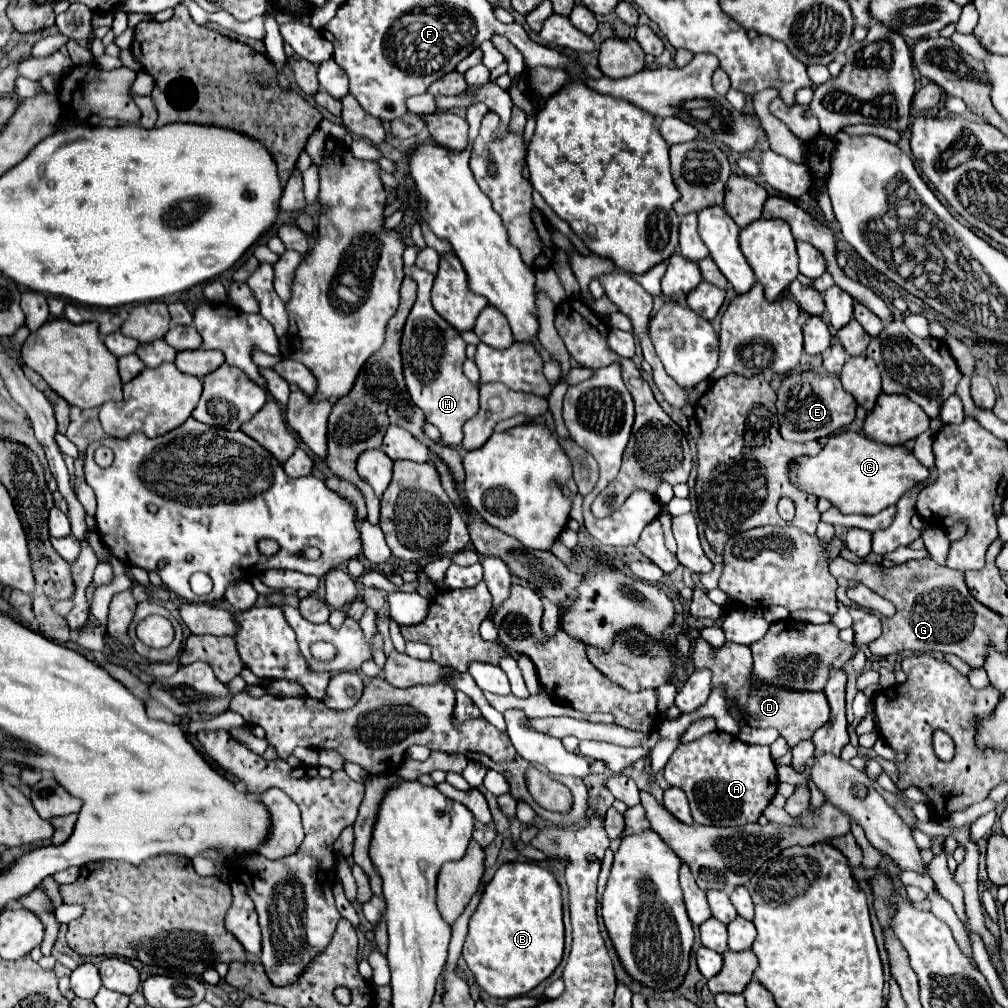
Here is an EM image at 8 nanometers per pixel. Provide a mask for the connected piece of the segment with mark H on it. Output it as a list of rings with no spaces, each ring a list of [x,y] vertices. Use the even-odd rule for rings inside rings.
[[[404,266],[406,276],[410,276],[418,284],[418,298],[412,306],[400,340],[402,354],[402,370],[408,394],[412,402],[424,412],[426,422],[434,424],[440,430],[440,440],[446,446],[458,446],[464,438],[462,426],[478,412],[478,390],[480,384],[470,382],[462,374],[462,364],[466,360],[466,342],[460,332],[452,328],[430,304],[430,290],[434,282],[434,274],[418,268]]]

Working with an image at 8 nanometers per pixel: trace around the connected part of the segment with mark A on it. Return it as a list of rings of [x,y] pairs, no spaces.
[[[718,730],[700,740],[680,744],[664,766],[664,778],[668,786],[686,792],[692,818],[702,826],[746,826],[756,822],[778,788],[768,746],[744,744],[736,736]]]

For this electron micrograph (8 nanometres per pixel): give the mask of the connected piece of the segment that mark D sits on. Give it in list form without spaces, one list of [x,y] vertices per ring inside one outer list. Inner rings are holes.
[[[698,636],[692,644],[692,664],[698,670],[706,668],[712,672],[712,688],[722,688],[728,700],[736,700],[746,724],[752,728],[776,728],[780,736],[786,738],[790,748],[802,740],[810,740],[812,732],[816,732],[830,718],[830,706],[824,692],[790,690],[774,684],[752,686],[752,654],[748,646],[724,642],[722,648],[712,648],[702,636]]]

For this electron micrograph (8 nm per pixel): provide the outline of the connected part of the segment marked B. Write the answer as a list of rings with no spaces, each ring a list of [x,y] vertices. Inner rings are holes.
[[[534,862],[502,864],[480,896],[462,948],[478,986],[494,998],[528,994],[556,970],[562,954],[562,892],[554,874]]]

